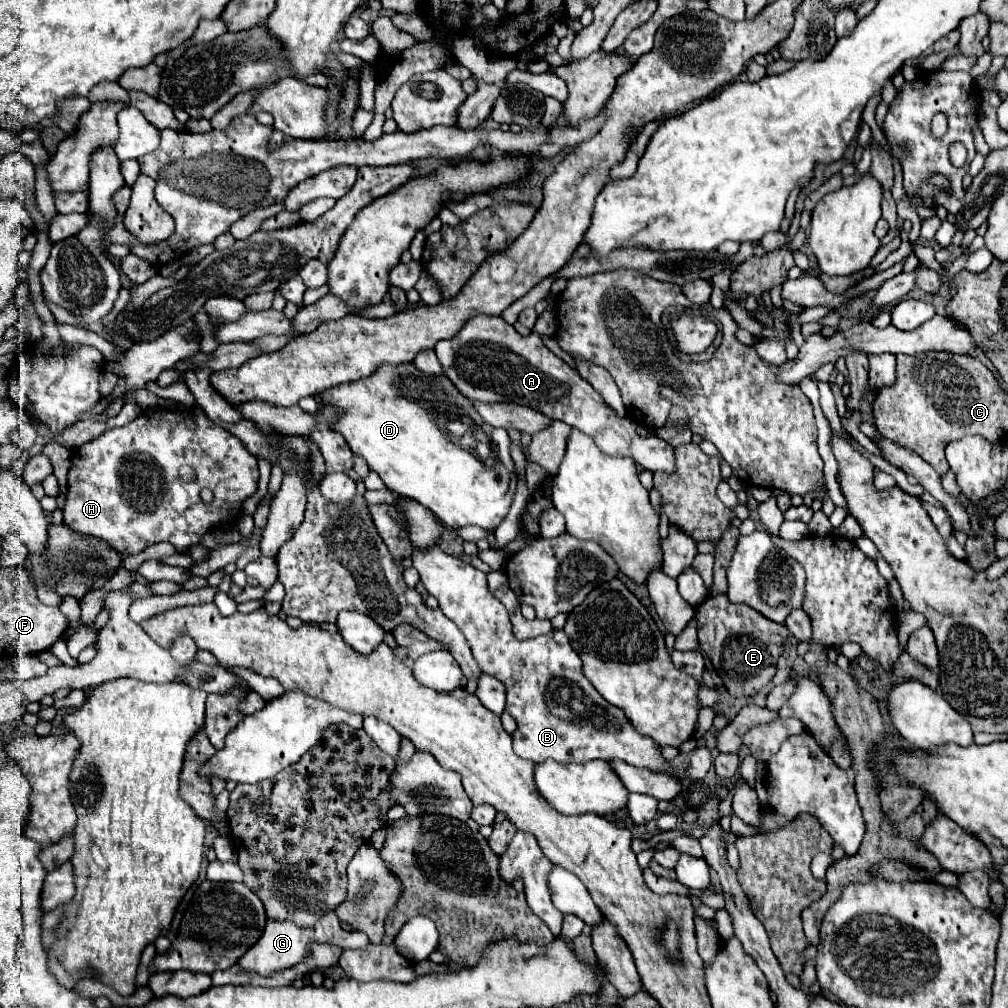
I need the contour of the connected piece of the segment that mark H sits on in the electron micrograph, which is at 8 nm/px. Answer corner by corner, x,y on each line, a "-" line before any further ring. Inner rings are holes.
154,409
154,411
144,411
138,415
138,419
134,419
132,423
124,425
124,427
116,427
116,429
108,429
104,431
100,437
84,443
82,447
78,447
74,453
72,453
72,467
70,467
70,473
68,473
68,495
66,495
66,505
64,505
64,523
74,529
74,531
80,531
80,533
88,533
88,535
94,535
94,537
100,537
104,541
108,541
116,551
124,553
124,555
138,555
140,551
144,551
146,547
154,545
154,543
162,543
162,541
168,541
176,547
178,553
184,553
188,551
190,547
198,545
200,539
204,535
208,535
210,531
218,531
218,529
228,529
228,527
234,527
238,523
238,515
242,515
242,503
252,497
256,493
256,487
258,487
258,461
246,451
246,447
242,445
242,441
238,437
234,437
232,433
228,433
226,429
214,425
210,419
204,417
204,413
200,409
194,411
194,415
180,415
180,413
174,413
174,411
166,411
166,409
-
182,465
190,465
194,471
196,471
196,477
194,477
194,495
192,499
188,499
186,507
184,509
176,509
174,507
174,487
178,481
178,469
-
200,489
214,489
214,501
210,505
204,505
204,501
200,499
198,491

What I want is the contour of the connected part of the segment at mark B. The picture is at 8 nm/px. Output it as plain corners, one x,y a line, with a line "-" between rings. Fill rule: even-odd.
438,545
430,549
412,549
412,567
418,569
420,581
426,587
426,591
438,599
438,605
442,613
458,625
462,635
468,639
474,659
482,665
482,671
486,675
492,675
500,681
504,681
508,689
508,701
506,711
516,719
518,729
512,733
514,739
514,753
522,759
544,763
546,759
554,759
558,763
584,763
592,759
620,759
640,769
650,769
652,773
670,773
680,779
688,779
690,783
700,783
708,769
712,767
712,757
706,747
694,749
690,763
684,771
672,771
670,763
662,757
660,745
636,731
636,727
628,721
628,717
622,713
620,707
614,707
608,703
594,685
582,675
582,665
578,653
570,647
570,641
564,631
550,631
548,635
540,635
536,639
518,641
512,635
512,625
506,607
490,593
486,583
486,573
462,563
460,559
446,555

